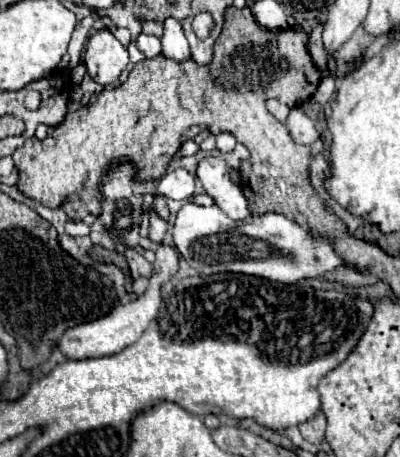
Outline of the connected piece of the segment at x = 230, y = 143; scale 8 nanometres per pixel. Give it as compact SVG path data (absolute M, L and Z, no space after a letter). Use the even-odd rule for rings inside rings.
M220 133L220 135L216 135L216 147L218 147L218 149L222 149L222 153L232 151L232 149L234 149L234 145L236 145L234 135L230 135L230 133Z

